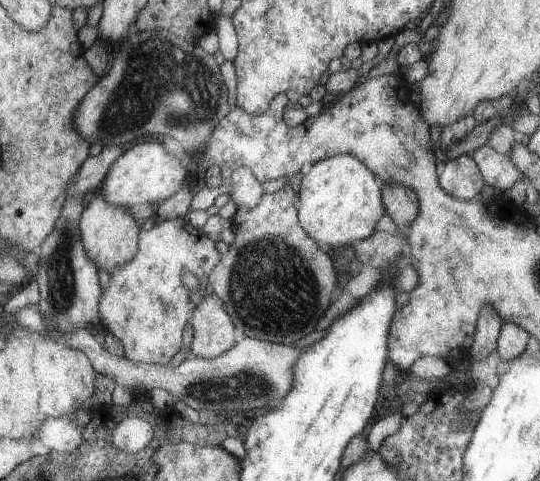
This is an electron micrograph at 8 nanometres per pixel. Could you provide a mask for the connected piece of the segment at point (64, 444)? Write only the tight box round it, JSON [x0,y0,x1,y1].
[38,418,84,453]

